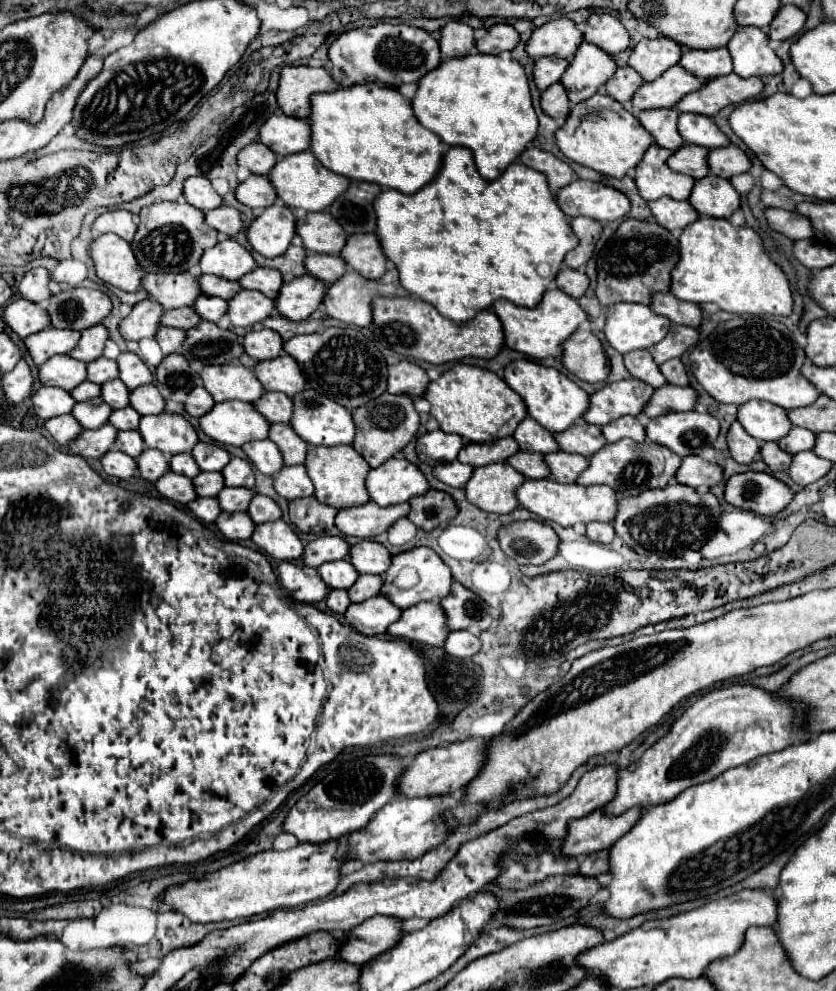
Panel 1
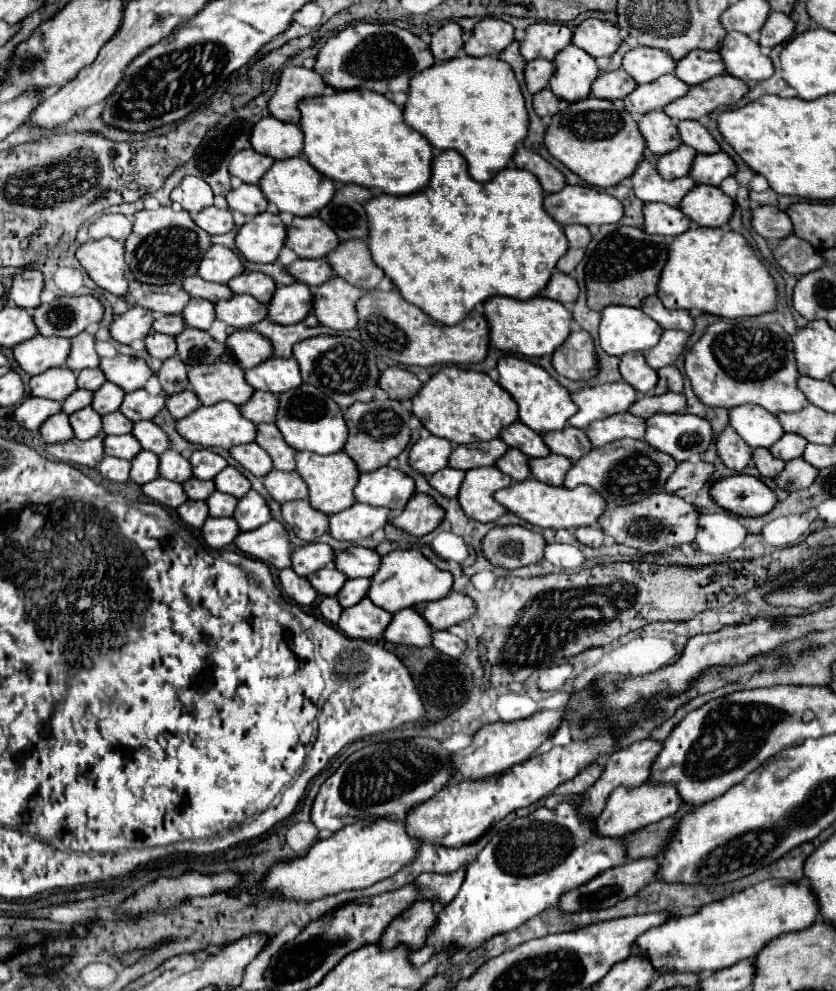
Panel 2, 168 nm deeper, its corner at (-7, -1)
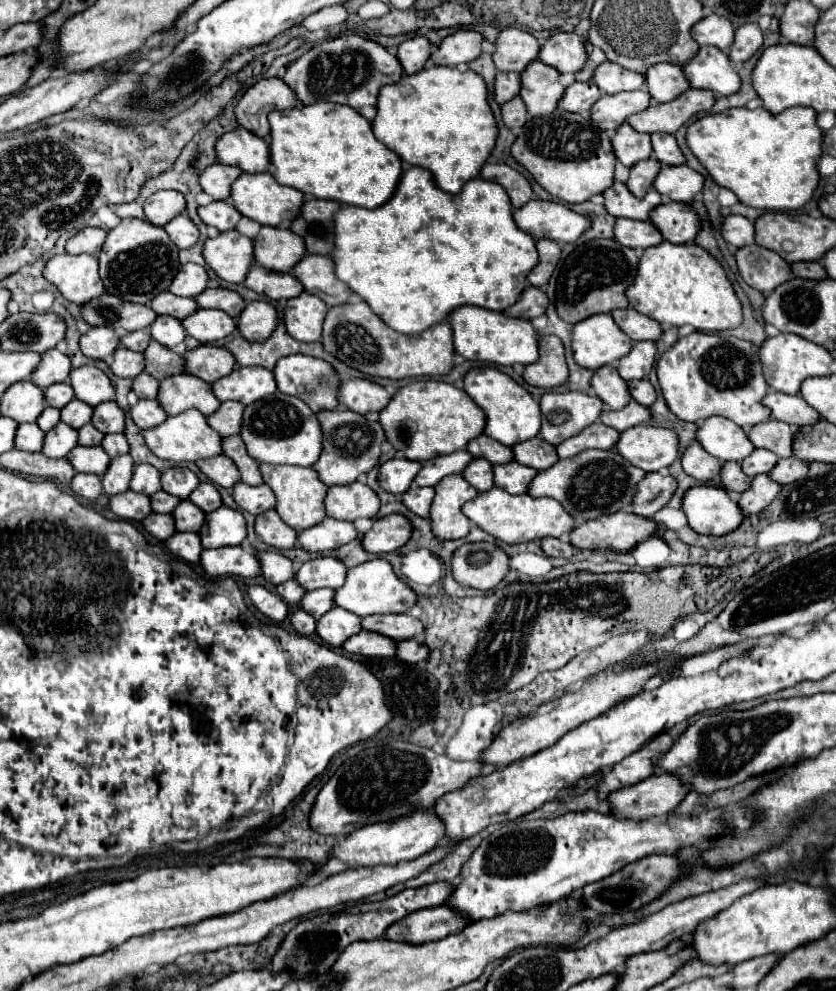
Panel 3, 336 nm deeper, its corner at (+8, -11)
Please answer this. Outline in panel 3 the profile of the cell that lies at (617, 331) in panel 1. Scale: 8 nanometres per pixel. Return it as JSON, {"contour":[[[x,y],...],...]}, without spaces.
{"contour":[[[609,313],[591,315],[573,327],[573,357],[581,367],[599,369],[625,357],[633,339],[613,323]]]}

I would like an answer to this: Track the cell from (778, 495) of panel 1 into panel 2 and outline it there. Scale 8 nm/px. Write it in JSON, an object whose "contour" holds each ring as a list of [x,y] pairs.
{"contour":[[[732,475],[710,485],[712,501],[740,517],[762,517],[778,501],[758,477],[752,475]]]}

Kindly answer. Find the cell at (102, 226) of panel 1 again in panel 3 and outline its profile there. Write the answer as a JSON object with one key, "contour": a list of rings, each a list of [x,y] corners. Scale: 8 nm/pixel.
{"contour":[[[85,227],[67,241],[67,251],[73,255],[77,255],[77,253],[97,255],[97,251],[101,251],[101,247],[105,243],[105,235],[107,235],[107,231],[101,227]]]}

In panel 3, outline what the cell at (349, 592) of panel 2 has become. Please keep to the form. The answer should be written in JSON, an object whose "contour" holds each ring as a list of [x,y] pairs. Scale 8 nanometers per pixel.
{"contour":[[[329,589],[309,591],[301,601],[301,609],[309,611],[315,619],[325,615],[331,607],[335,607],[335,603],[333,603],[333,591],[329,591]]]}

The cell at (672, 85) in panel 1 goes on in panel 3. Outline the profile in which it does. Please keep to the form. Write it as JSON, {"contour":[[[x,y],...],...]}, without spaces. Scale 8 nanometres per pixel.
{"contour":[[[645,89],[617,93],[617,95],[603,95],[591,109],[591,119],[603,131],[615,131],[621,123],[627,121],[629,115],[641,113],[651,105],[649,93]]]}

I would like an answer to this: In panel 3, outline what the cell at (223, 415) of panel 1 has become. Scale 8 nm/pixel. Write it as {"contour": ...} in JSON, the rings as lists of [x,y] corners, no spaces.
{"contour":[[[189,409],[185,413],[167,417],[165,423],[147,429],[145,433],[145,441],[149,445],[149,449],[167,461],[199,461],[199,459],[209,459],[209,457],[217,457],[221,455],[221,435],[217,435],[217,431],[213,431],[207,423],[207,417],[201,415],[201,411],[197,409]]]}

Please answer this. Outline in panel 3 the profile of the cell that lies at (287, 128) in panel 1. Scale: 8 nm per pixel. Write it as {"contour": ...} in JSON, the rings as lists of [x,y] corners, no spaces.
{"contour":[[[243,127],[225,133],[217,141],[215,151],[221,163],[237,165],[245,173],[269,171],[269,145]]]}

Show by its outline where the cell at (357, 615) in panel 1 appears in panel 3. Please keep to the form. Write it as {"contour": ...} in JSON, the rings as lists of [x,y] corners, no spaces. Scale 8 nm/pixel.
{"contour":[[[333,607],[333,611],[327,611],[327,615],[317,621],[317,635],[331,647],[341,647],[359,631],[363,631],[361,617],[341,607]]]}

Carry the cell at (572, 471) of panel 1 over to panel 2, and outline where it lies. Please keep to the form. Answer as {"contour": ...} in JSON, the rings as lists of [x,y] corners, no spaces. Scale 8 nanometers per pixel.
{"contour":[[[548,455],[548,457],[542,457],[542,459],[528,459],[528,467],[530,467],[530,473],[534,479],[542,481],[542,483],[548,483],[548,485],[562,485],[564,481],[564,473],[568,471],[568,465],[572,461],[568,461],[566,457],[560,457],[560,455]]]}

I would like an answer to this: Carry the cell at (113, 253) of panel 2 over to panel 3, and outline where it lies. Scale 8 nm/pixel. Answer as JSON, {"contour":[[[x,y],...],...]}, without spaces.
{"contour":[[[89,253],[55,255],[47,261],[43,275],[61,291],[67,301],[79,305],[89,303],[89,299],[105,293],[99,277],[97,257]]]}

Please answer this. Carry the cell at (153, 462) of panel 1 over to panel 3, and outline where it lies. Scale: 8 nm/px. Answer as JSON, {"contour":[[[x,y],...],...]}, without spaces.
{"contour":[[[121,455],[115,457],[107,469],[107,473],[103,475],[103,491],[107,495],[119,495],[125,493],[129,489],[131,483],[131,475],[133,475],[135,463],[131,459],[131,455]]]}

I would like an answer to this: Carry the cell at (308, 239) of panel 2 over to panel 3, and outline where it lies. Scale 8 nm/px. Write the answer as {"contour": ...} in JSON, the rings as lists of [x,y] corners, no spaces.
{"contour":[[[261,227],[255,237],[255,261],[265,269],[289,273],[303,255],[305,243],[301,243],[301,235],[297,237],[289,229]]]}

